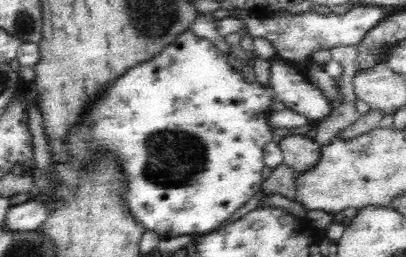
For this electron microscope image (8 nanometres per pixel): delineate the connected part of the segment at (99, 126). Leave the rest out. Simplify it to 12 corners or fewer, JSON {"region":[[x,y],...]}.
{"region":[[191,29],[127,70],[75,158],[126,206],[209,233],[262,188],[273,87]]}

